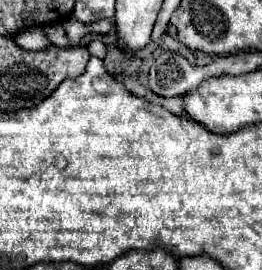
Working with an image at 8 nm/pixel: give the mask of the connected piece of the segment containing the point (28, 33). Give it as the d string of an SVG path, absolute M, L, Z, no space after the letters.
M30 27L26 31L22 31L18 37L16 37L18 45L22 49L36 49L36 51L42 51L42 49L48 49L52 47L52 41L46 37L44 29L42 27Z

